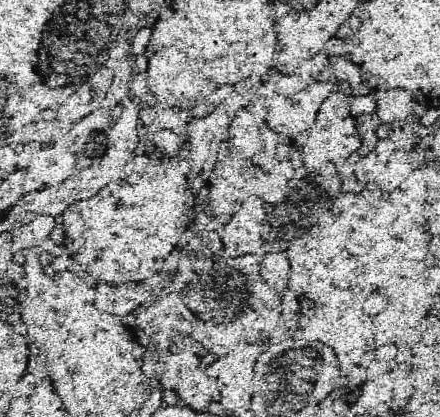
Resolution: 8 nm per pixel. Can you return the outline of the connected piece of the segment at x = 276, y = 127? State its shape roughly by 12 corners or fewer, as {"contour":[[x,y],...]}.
{"contour":[[330,83],[270,99],[266,123],[298,137],[314,125]]}

